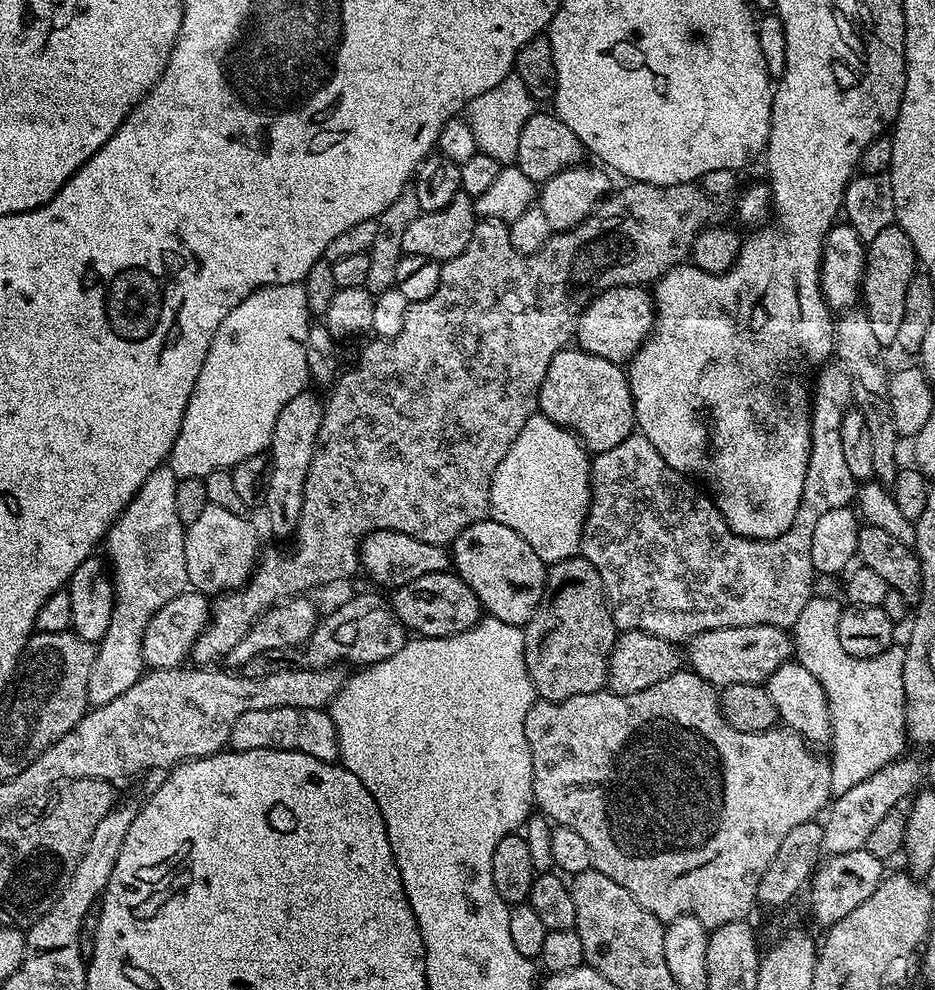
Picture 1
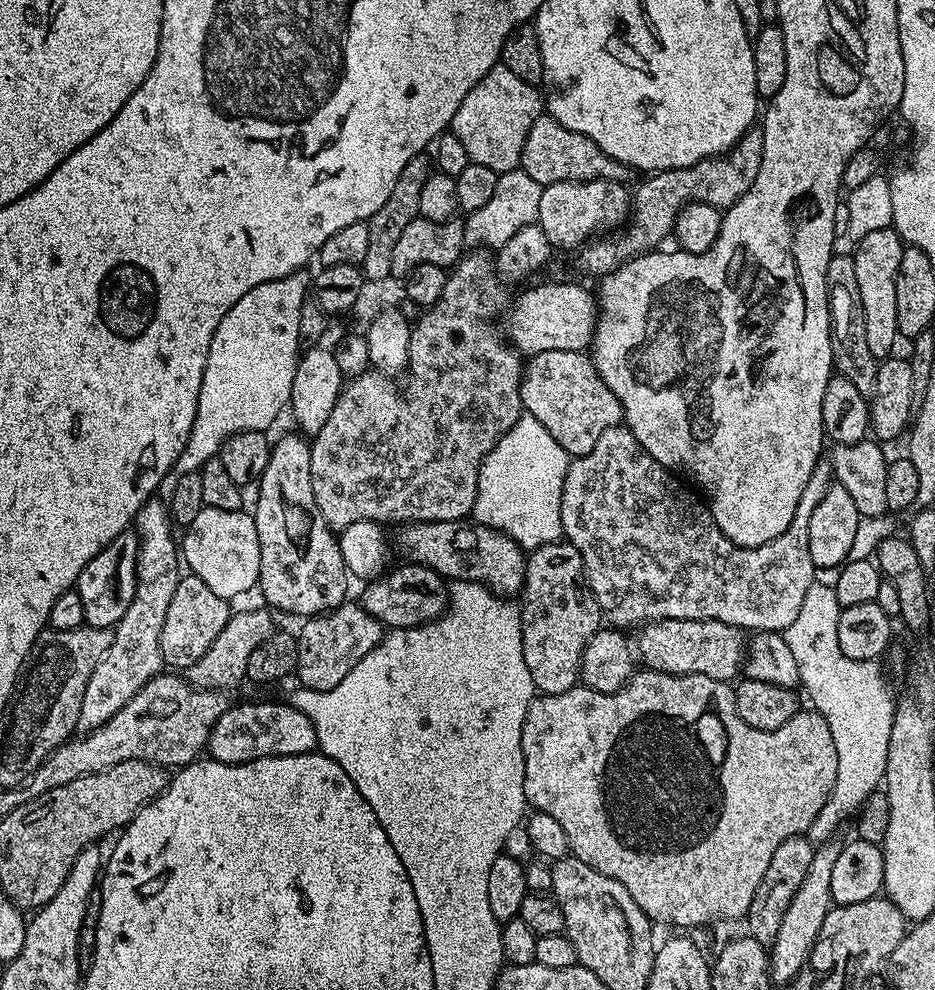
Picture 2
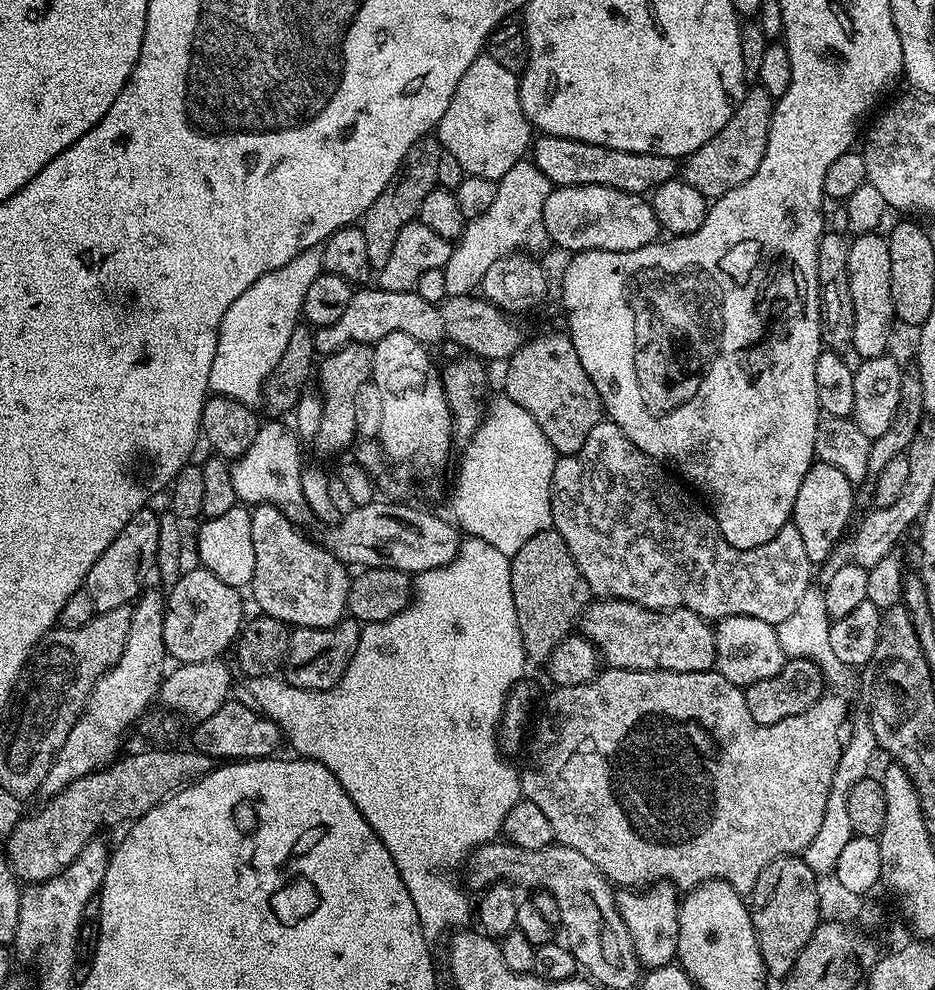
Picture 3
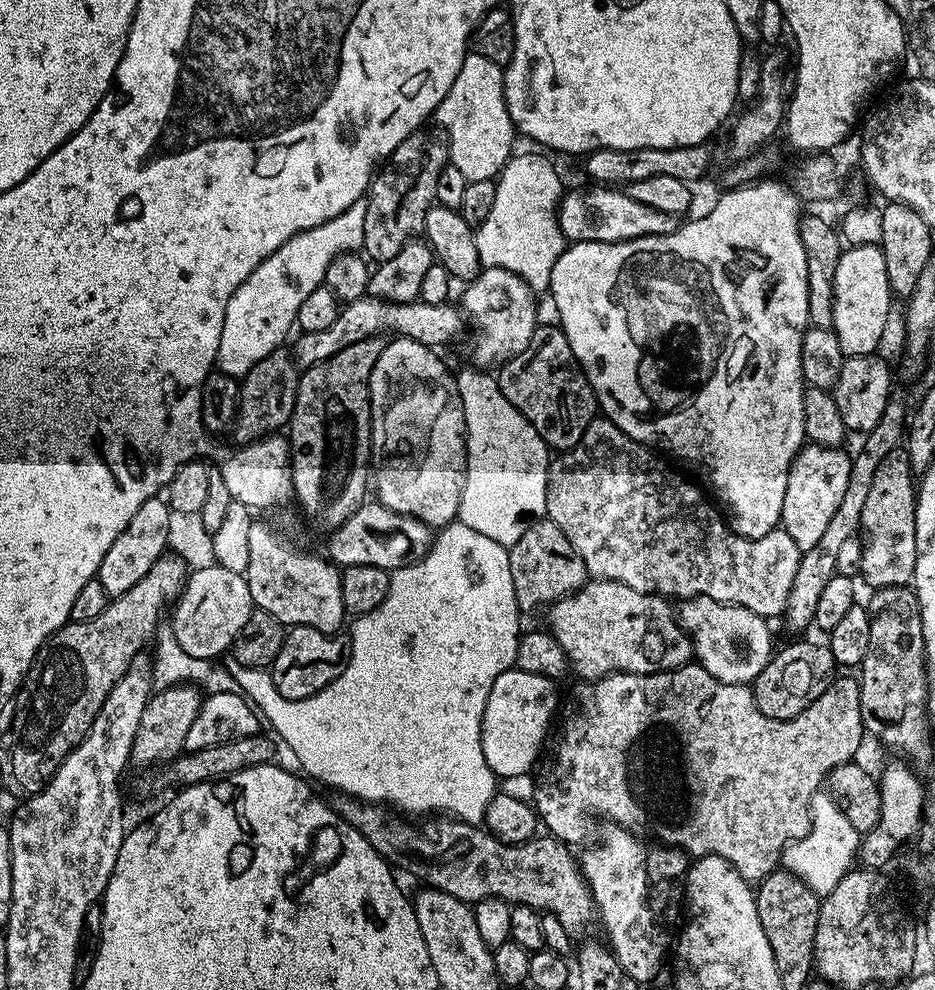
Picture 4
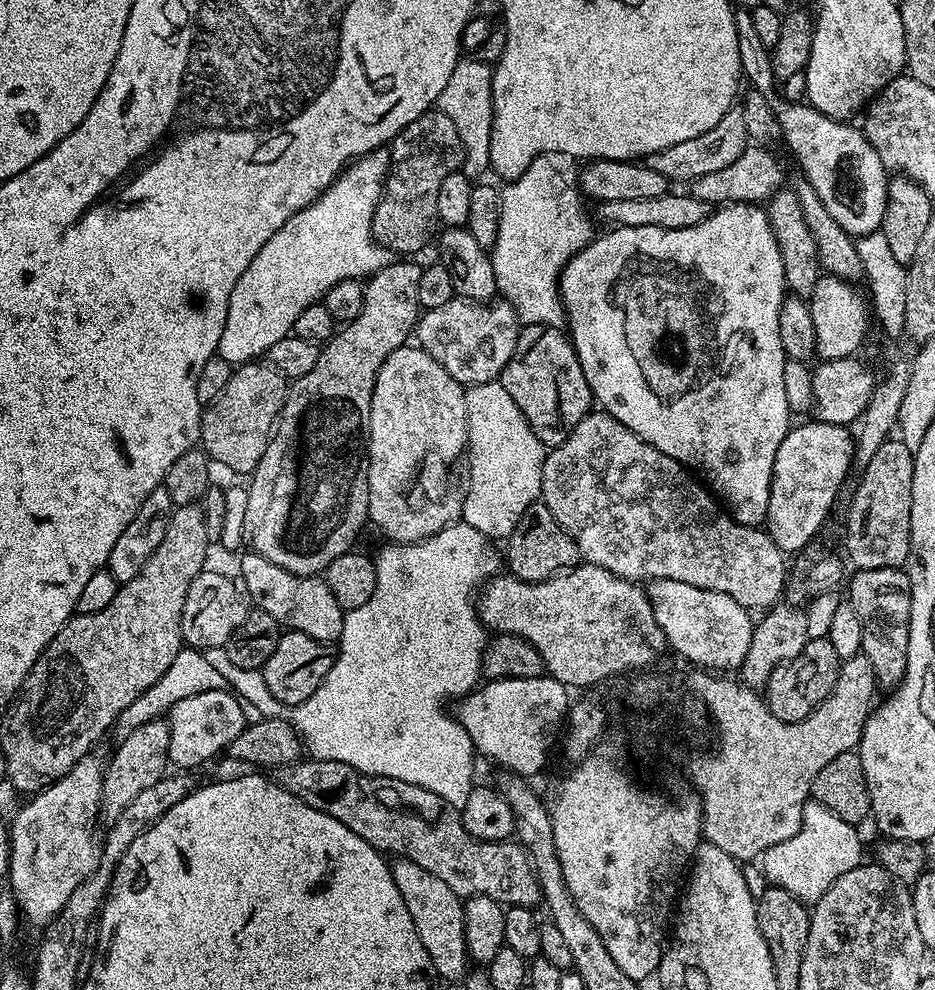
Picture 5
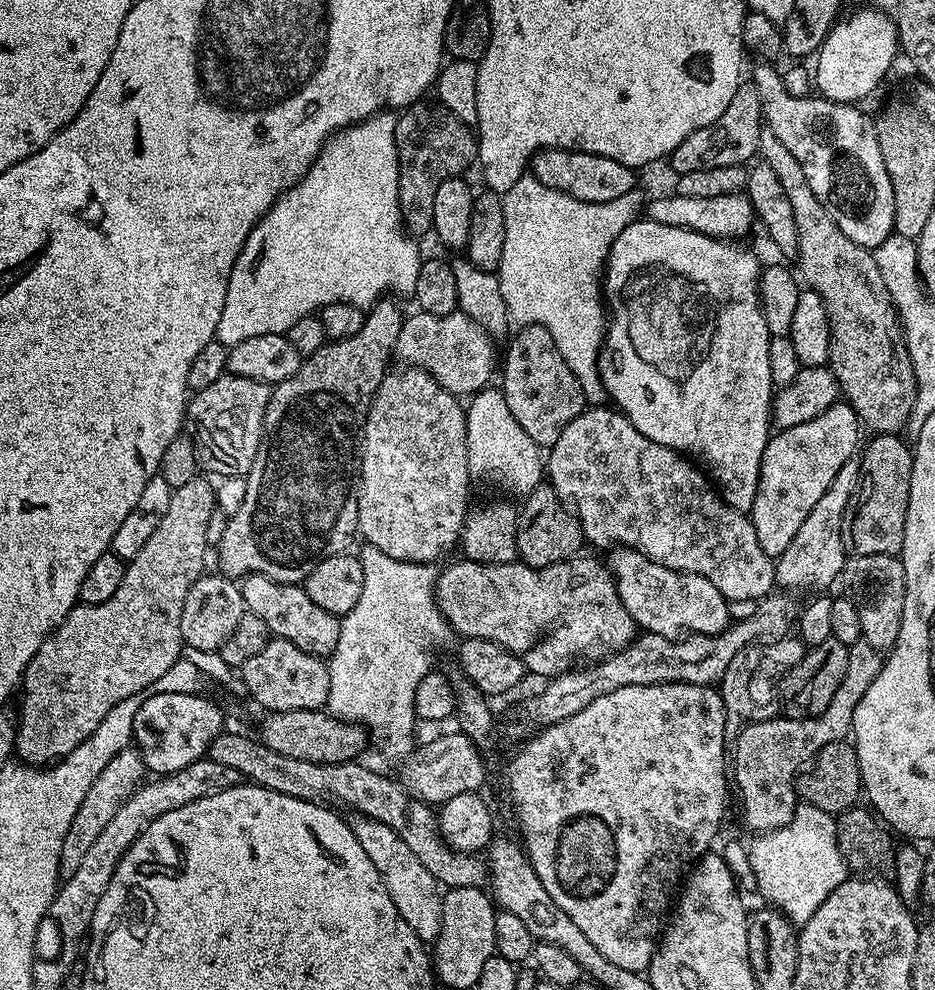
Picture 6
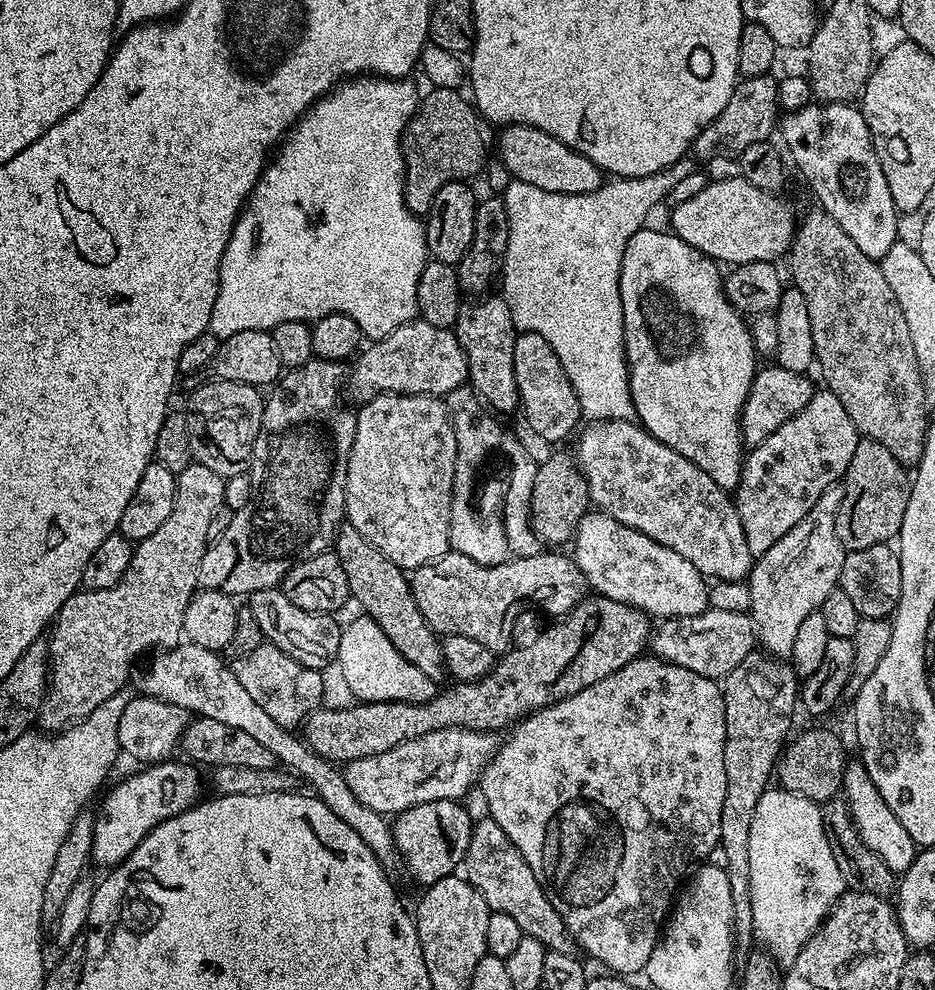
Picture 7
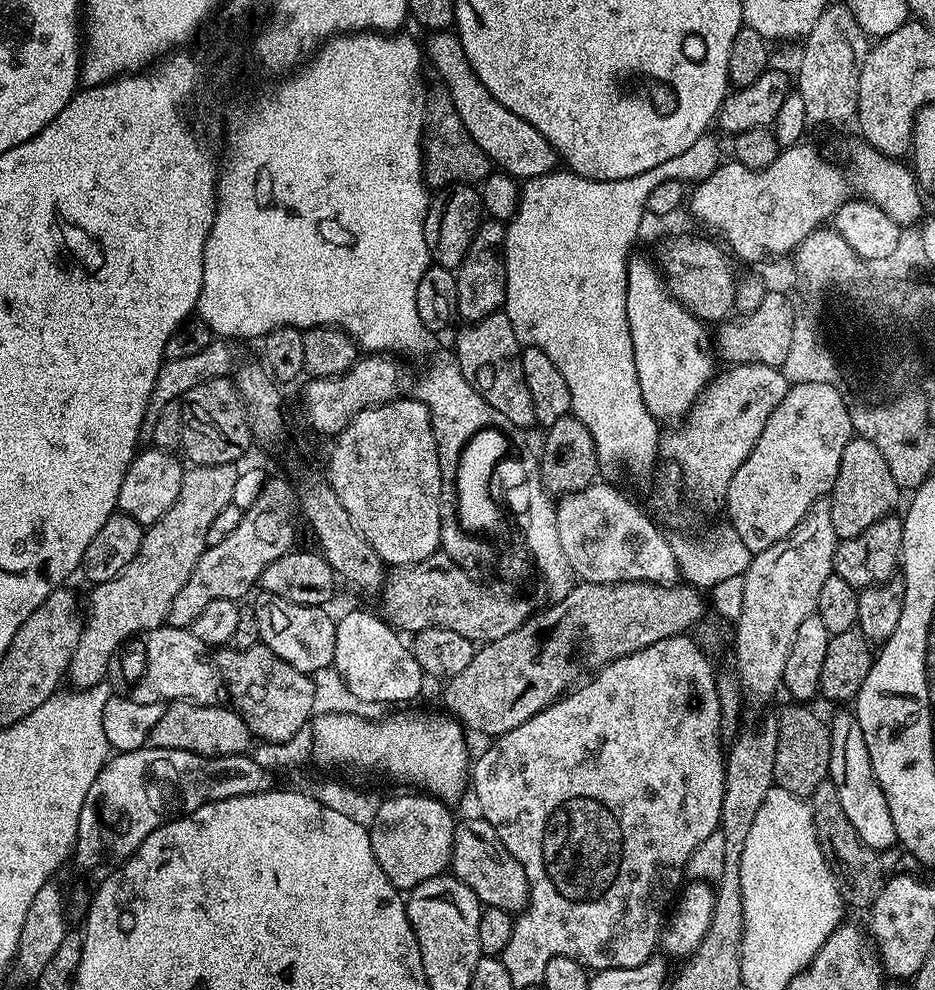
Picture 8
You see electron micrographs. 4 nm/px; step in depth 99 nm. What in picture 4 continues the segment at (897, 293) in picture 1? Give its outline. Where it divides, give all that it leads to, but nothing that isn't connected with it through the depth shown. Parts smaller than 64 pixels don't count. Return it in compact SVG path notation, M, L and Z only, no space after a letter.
M879 244L854 245L845 247L838 258L838 270L834 270L834 306L832 307L832 326L838 338L838 346L842 346L845 357L870 356L877 351L880 339L888 328L888 315L892 312L894 293L886 278L886 258Z

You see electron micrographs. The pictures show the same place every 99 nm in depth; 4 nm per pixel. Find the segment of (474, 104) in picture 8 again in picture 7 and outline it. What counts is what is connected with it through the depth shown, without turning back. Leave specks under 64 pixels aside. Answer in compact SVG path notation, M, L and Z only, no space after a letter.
M509 124L499 129L496 152L499 163L512 180L521 180L530 186L538 186L543 192L566 194L590 194L606 183L605 173L600 171L590 158L578 154L570 146L558 142L550 134L537 128L527 128L524 124Z

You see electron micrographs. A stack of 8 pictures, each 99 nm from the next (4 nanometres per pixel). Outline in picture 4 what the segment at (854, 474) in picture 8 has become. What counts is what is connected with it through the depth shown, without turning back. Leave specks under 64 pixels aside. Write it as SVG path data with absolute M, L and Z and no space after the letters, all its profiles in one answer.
M897 450L886 454L874 473L874 482L866 502L862 505L862 518L860 519L860 532L862 533L862 547L860 549L859 575L869 584L869 589L889 588L890 586L911 585L914 578L914 562L916 561L916 490L917 485L912 484L914 473L908 461L907 451Z

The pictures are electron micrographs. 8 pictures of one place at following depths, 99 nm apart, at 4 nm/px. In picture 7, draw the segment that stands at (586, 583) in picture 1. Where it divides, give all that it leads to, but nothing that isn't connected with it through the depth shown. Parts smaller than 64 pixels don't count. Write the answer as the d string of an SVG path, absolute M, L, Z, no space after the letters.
M571 451L556 452L539 461L537 476L534 477L532 511L530 525L541 545L564 546L577 533L579 522L590 508L588 484L584 481L584 473L576 463Z

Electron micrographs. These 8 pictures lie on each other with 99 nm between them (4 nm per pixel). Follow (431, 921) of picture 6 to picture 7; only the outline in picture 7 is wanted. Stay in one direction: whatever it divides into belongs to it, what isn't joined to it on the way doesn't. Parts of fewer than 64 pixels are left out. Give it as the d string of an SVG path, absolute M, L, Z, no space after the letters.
M181 642L155 656L158 656L154 660L156 665L153 666L144 688L145 695L158 697L160 701L182 706L193 715L217 719L218 722L253 735L276 756L285 769L291 770L316 787L314 792L319 800L330 810L334 810L334 814L338 814L338 818L342 818L342 822L346 822L346 826L350 826L350 830L354 830L366 842L366 846L370 846L374 858L385 873L392 874L396 867L401 867L400 851L396 849L392 826L386 816L363 805L351 793L341 769L333 761L322 758L301 737L296 738L293 731L278 726L278 722L270 718L270 714L243 689L231 667L222 662L223 657L219 653L191 642Z

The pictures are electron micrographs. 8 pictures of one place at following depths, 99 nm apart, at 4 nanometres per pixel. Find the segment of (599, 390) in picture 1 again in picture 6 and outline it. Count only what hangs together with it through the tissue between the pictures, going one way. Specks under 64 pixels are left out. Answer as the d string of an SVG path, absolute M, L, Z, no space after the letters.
M526 325L518 332L520 333L509 342L508 349L505 352L503 349L502 352L502 372L504 368L502 391L515 421L526 430L534 443L541 449L548 450L554 442L558 442L562 430L566 430L566 426L570 426L570 422L574 422L574 418L578 418L578 414L584 411L586 399L578 378L563 360L562 354L558 352L558 346L554 346L554 339L548 330L540 325Z

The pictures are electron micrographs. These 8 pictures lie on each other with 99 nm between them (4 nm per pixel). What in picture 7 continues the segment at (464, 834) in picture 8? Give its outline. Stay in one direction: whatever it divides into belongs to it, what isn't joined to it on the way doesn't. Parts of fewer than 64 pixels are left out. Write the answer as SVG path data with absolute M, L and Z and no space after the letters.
M492 817L482 818L473 825L471 842L464 863L465 879L482 894L489 911L509 914L525 935L534 937L549 951L573 953L576 948L575 941L570 939L563 918L546 898L541 884L530 866L526 865L521 852L509 842L505 831Z

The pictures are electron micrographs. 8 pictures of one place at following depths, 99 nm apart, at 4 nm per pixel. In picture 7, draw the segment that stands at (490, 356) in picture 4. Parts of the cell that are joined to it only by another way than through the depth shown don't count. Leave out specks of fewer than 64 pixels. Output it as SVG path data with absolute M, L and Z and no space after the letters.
M419 318L409 320L388 336L369 343L355 357L352 366L352 372L350 368L346 376L346 396L357 400L360 406L375 396L389 394L444 398L456 388L465 387L468 378L466 354L455 331L430 326L430 322Z

